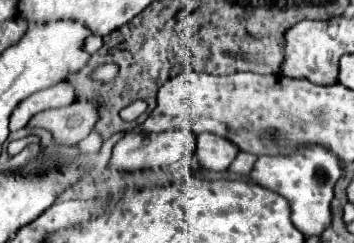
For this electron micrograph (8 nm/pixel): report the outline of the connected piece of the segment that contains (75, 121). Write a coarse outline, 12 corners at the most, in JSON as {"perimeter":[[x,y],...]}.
{"perimeter":[[92,102],[42,110],[30,128],[50,128],[58,146],[72,146],[94,126]]}

